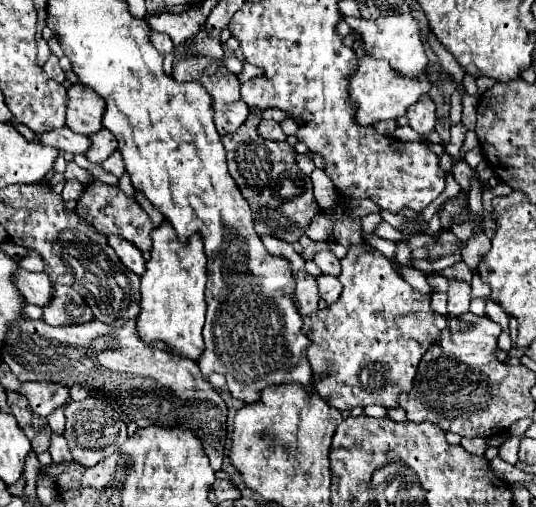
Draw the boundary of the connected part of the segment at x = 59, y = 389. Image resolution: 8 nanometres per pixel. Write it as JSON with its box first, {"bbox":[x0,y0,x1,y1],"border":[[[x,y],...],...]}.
{"bbox":[18,382,70,416],"border":[[[24,382],[18,392],[22,396],[26,396],[30,408],[38,416],[48,416],[58,406],[62,406],[70,400],[66,386],[48,384],[48,382]]]}

